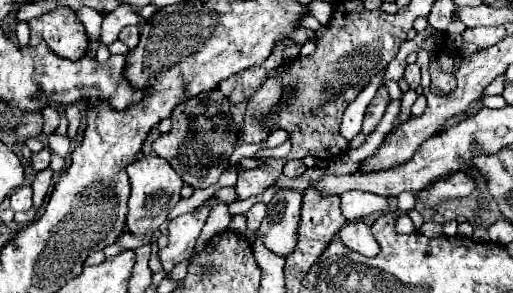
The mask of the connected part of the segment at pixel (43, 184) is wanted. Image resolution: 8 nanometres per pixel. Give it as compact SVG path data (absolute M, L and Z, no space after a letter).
M46 168L46 170L42 170L42 172L36 174L34 184L32 184L32 190L34 190L34 210L42 208L46 192L50 188L50 180L52 180L52 170L50 168Z

